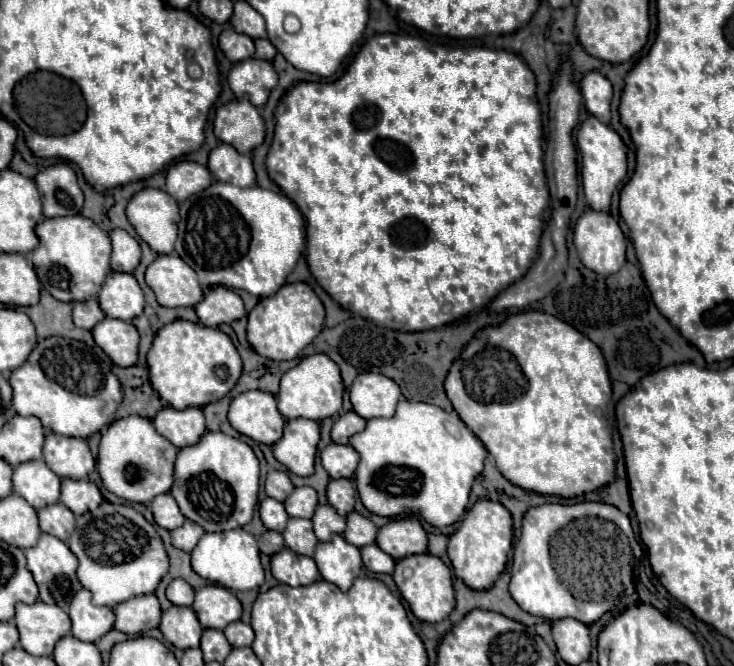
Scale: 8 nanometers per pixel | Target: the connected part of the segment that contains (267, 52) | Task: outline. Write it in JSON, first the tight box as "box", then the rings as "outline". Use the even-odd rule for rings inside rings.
{"box":[254,38,276,62],"outline":[[[258,38],[258,40],[254,40],[254,44],[256,44],[256,54],[254,54],[254,58],[264,58],[266,62],[272,62],[272,60],[274,60],[276,48],[270,44],[270,40]]]}

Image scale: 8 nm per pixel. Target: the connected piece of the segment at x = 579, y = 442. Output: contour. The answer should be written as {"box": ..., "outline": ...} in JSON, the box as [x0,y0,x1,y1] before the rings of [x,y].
{"box":[444,310,616,498],"outline":[[[530,310],[530,312],[518,312],[518,314],[508,316],[506,322],[496,326],[496,328],[488,326],[488,328],[480,330],[474,336],[474,340],[462,350],[462,354],[454,360],[444,386],[446,386],[446,394],[448,394],[454,410],[458,412],[462,422],[482,440],[486,450],[494,456],[496,468],[514,486],[520,486],[520,488],[530,490],[530,492],[538,492],[542,496],[574,498],[574,496],[582,496],[586,492],[594,492],[594,490],[598,490],[598,488],[602,488],[614,480],[614,476],[616,476],[614,474],[614,448],[612,448],[610,426],[606,422],[606,408],[608,408],[610,398],[612,398],[612,386],[610,386],[606,362],[604,362],[604,356],[600,354],[600,348],[592,340],[588,340],[584,334],[580,334],[576,328],[568,326],[566,322],[554,318],[546,312]]]}

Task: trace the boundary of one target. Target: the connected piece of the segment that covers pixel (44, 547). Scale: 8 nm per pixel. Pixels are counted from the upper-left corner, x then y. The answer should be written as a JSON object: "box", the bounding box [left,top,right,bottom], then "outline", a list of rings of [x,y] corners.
{"box":[24,534,82,608],"outline":[[[42,534],[40,540],[38,540],[38,544],[34,548],[24,550],[24,554],[26,554],[26,560],[28,560],[28,570],[32,572],[36,584],[38,584],[40,600],[46,602],[46,604],[58,604],[60,608],[68,606],[70,600],[72,600],[72,596],[82,588],[82,584],[76,578],[78,560],[68,550],[68,546],[62,540],[58,540],[56,536]]]}

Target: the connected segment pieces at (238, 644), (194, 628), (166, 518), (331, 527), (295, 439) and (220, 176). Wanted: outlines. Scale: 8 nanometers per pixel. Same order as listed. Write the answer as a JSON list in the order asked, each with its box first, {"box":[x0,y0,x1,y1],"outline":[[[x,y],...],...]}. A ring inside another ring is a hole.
[{"box":[224,620,254,648],"outline":[[[236,620],[232,624],[228,624],[224,628],[224,636],[228,638],[228,642],[234,648],[242,648],[242,646],[252,646],[254,642],[254,630],[250,628],[250,624],[244,624],[242,620]]]},{"box":[158,606,202,650],"outline":[[[170,606],[166,612],[162,612],[162,620],[158,628],[162,636],[180,650],[198,648],[200,644],[202,626],[192,608]]]},{"box":[150,494,184,530],"outline":[[[160,494],[160,496],[156,496],[152,500],[152,504],[150,504],[150,510],[154,514],[154,522],[160,528],[176,530],[176,528],[180,528],[184,524],[184,516],[180,514],[178,504],[172,498],[172,494]]]},{"box":[312,506,346,542],"outline":[[[318,506],[314,516],[312,516],[312,524],[314,524],[316,538],[320,542],[328,542],[332,538],[332,534],[344,532],[346,518],[336,514],[336,510],[332,506]]]},{"box":[272,418,320,476],"outline":[[[308,418],[288,420],[284,436],[272,446],[274,458],[296,476],[310,476],[314,472],[314,458],[318,450],[320,428]]]},{"box":[208,144,256,186],"outline":[[[218,144],[208,156],[208,170],[218,182],[232,182],[236,186],[254,186],[256,174],[252,168],[252,158],[238,154],[228,144]]]}]

